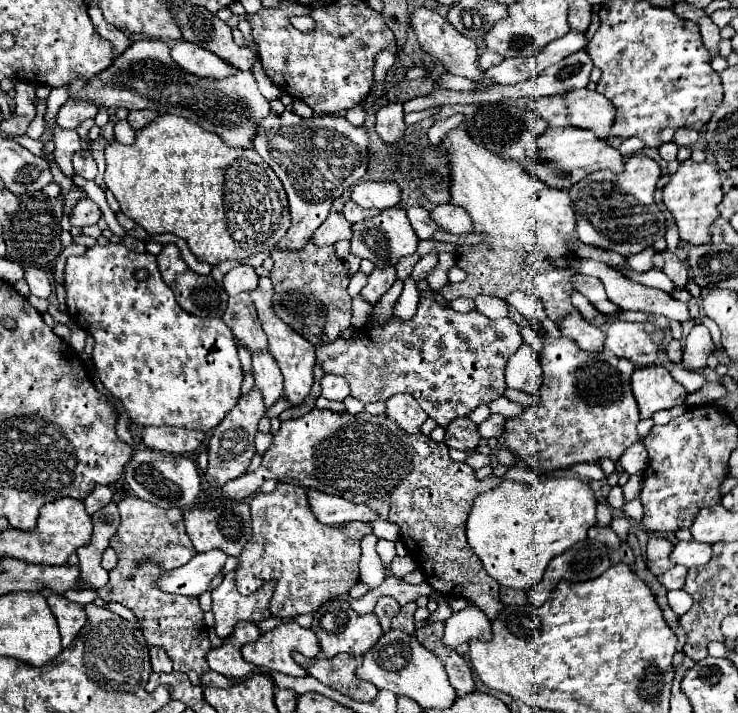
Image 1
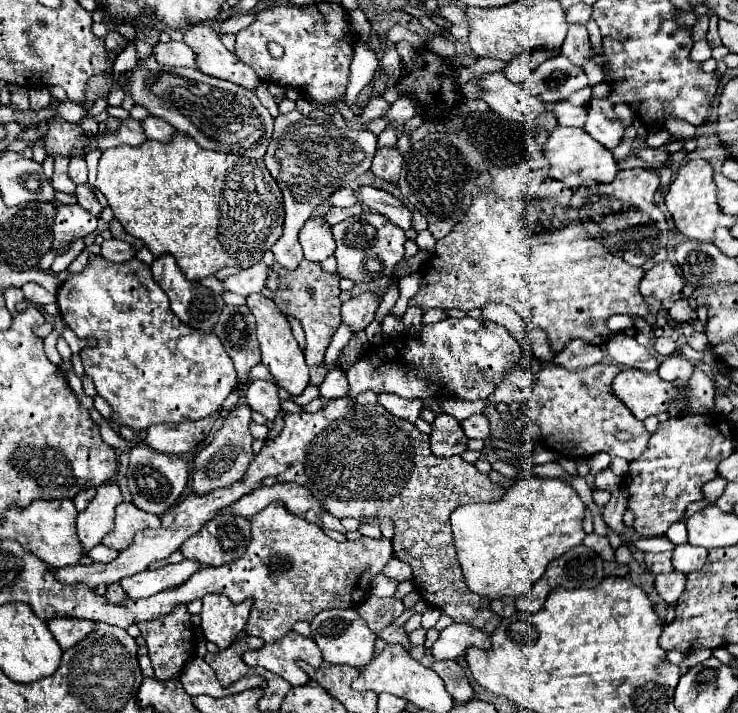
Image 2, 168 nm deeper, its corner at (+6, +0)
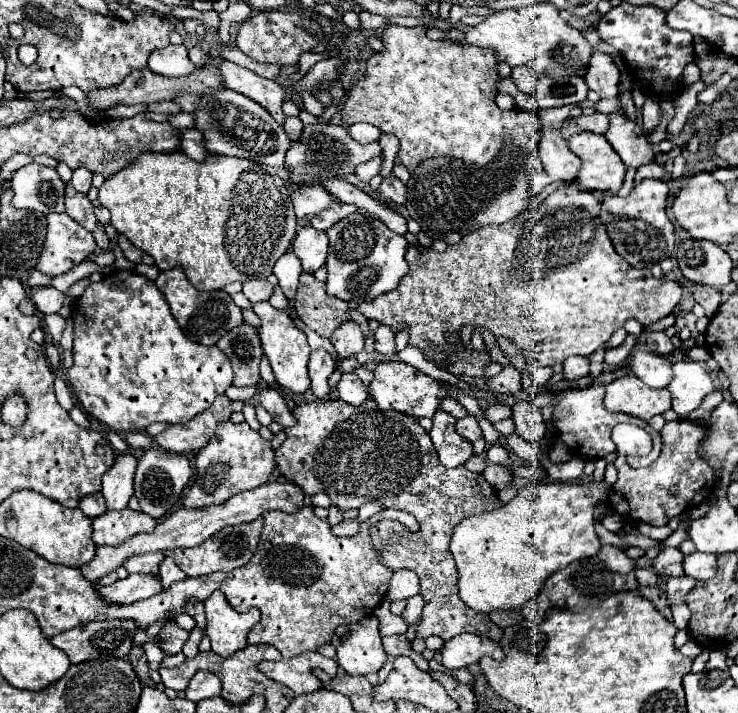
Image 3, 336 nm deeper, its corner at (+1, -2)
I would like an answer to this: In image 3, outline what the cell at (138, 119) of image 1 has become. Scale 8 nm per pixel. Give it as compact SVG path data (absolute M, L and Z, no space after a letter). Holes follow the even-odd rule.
M181 129L181 151L195 161L205 159L207 149L203 147L203 137L199 129Z

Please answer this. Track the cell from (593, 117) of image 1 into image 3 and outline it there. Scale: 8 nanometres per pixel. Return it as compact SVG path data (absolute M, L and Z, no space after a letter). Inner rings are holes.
M621 113L607 115L609 131L605 131L605 139L619 153L627 167L641 167L655 159L655 151L649 145L647 137L639 131L639 125L627 119Z

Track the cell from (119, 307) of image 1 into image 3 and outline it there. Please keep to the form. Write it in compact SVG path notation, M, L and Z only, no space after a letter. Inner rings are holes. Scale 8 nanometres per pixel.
M115 269L99 283L91 283L85 293L73 301L71 319L75 323L75 363L67 371L69 383L81 407L113 431L129 433L145 431L153 423L185 423L211 407L215 397L223 395L233 383L233 369L225 353L215 345L207 347L187 339L177 327L177 321L173 319L165 297L157 291L157 285L133 271Z

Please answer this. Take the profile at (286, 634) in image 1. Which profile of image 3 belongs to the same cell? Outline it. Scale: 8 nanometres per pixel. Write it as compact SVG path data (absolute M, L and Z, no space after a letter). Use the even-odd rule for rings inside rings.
M307 651L289 659L279 659L279 661L261 661L259 671L265 673L267 677L287 685L293 689L297 695L301 693L311 693L321 689L321 681L313 675L313 669L321 669L327 675L337 675L339 665L335 659L323 657L317 651Z

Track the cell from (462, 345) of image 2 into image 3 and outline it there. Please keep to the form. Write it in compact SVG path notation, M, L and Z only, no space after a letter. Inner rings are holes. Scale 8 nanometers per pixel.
M505 365L499 375L489 379L487 389L495 395L513 395L521 391L521 373L513 365Z

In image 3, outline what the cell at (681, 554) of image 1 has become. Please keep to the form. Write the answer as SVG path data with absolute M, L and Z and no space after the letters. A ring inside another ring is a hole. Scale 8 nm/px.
M695 551L691 555L685 555L683 569L685 569L685 575L689 575L689 577L693 577L697 581L707 581L717 571L717 557L709 555L709 553Z

